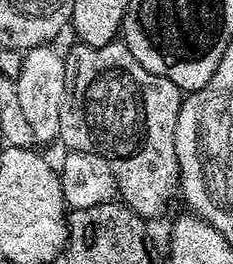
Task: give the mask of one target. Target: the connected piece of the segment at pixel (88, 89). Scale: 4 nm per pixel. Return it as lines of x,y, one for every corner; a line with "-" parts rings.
75,42
72,45
71,49
66,49
63,57
65,62
65,98
61,102
59,139
70,151
88,152
105,158
105,161
109,162
109,166
112,167
113,178
116,180
118,188
118,199
127,207
132,208
138,216
142,216
144,220
154,221
154,216
161,215
170,206
171,199
174,196
178,197
181,192
179,163
177,162
177,150
175,149
175,131
177,130
179,111
185,99
184,93
173,82
169,82
169,78
161,78
161,74
153,74
149,70
145,70
145,66
141,66
141,62
137,62
137,58
133,58
133,54
127,49
126,43
112,42
105,46
89,46
88,44

